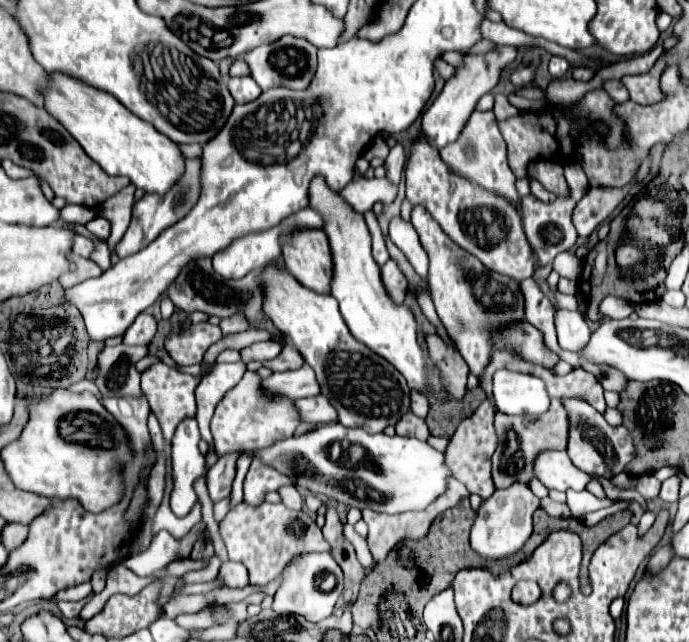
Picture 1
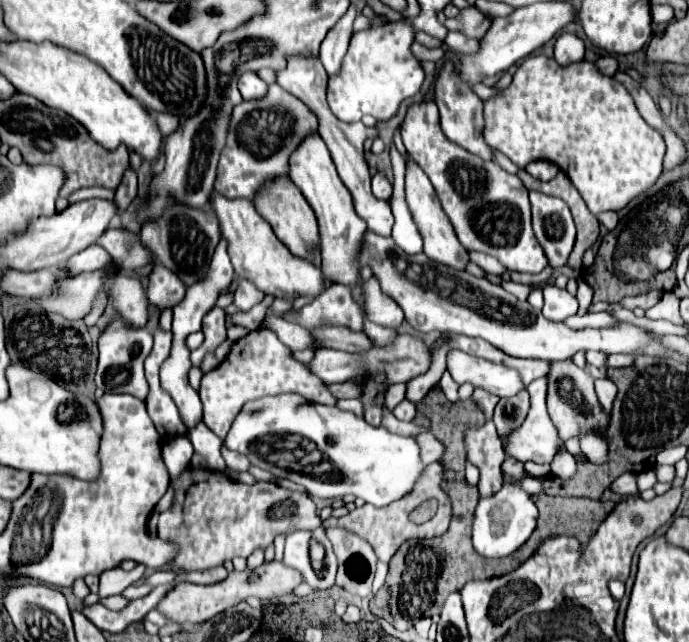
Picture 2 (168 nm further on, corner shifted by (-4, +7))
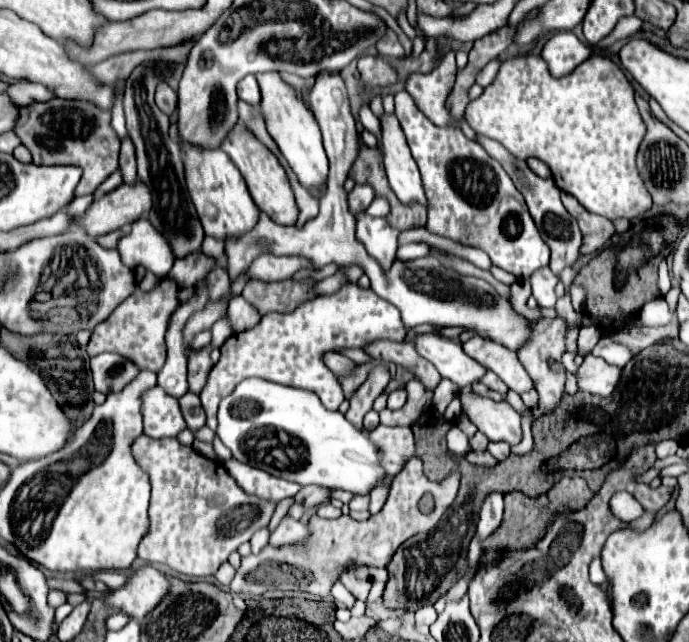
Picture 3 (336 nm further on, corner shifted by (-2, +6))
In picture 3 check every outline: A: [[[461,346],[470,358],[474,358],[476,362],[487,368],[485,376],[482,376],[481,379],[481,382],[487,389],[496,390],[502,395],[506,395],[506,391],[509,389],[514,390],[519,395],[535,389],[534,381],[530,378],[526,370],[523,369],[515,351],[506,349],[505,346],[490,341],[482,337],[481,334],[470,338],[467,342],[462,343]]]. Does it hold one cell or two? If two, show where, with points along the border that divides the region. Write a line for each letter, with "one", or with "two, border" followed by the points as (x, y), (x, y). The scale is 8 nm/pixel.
A: two, border (487, 369), (491, 369), (509, 388)

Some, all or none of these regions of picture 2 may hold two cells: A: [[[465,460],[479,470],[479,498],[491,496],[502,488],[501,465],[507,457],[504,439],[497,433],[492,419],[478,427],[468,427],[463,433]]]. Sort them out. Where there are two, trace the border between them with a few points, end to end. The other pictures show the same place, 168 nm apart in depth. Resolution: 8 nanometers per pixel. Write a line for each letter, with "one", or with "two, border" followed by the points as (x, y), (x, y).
A: one

